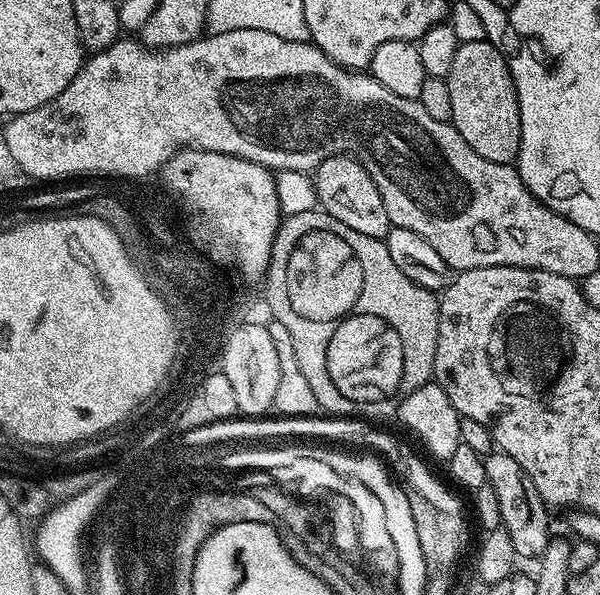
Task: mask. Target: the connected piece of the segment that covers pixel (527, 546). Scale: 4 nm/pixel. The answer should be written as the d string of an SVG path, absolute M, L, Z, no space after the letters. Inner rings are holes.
M494 451L485 456L484 467L486 475L495 495L498 496L501 526L510 535L511 542L516 547L519 558L538 559L544 553L550 540L548 533L548 507L544 504L533 481L522 467L510 456ZM548 512L548 513L547 513Z

